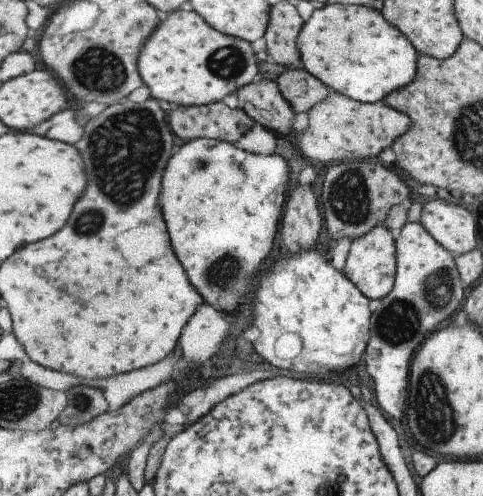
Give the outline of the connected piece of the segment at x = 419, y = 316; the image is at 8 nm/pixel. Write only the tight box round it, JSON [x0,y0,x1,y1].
[361,222,464,420]

